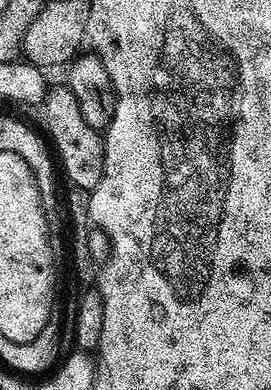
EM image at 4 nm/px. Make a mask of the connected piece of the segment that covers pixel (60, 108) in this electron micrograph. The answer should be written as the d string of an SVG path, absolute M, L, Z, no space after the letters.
M66 83L52 84L43 100L41 112L43 112L43 121L47 124L46 136L49 141L51 136L51 141L55 144L54 156L57 158L62 176L64 173L76 189L88 191L95 189L97 183L101 183L105 167L104 138L100 130L89 127L89 123L85 123L85 118L81 115L81 107L77 104L71 88Z

